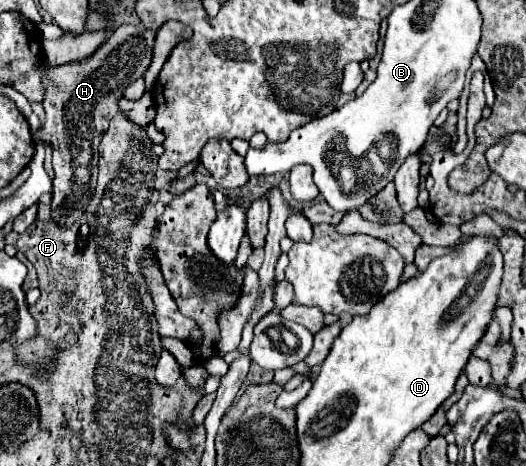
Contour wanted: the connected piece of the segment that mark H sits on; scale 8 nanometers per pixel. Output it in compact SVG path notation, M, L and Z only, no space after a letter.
M122 24L100 48L76 62L44 70L48 82L48 98L44 98L46 122L36 134L36 142L50 142L54 146L54 190L52 190L52 220L60 228L70 228L80 220L92 194L98 176L98 146L108 128L108 122L118 112L116 100L124 90L138 80L152 60L154 30L142 26Z

